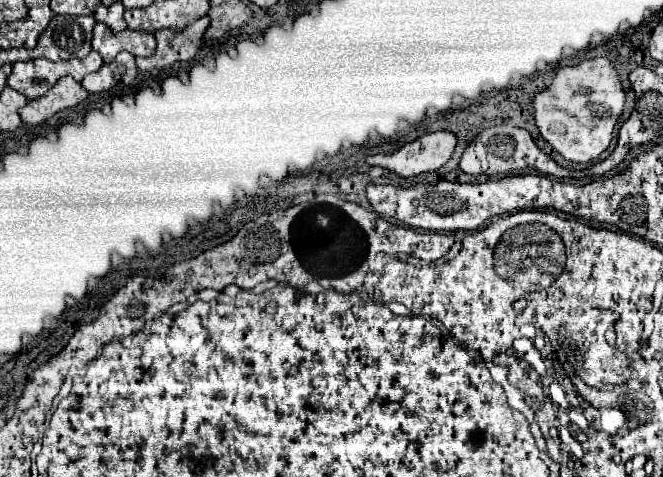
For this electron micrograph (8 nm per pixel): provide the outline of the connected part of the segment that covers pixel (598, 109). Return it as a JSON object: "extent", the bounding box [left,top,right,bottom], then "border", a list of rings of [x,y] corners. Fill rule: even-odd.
{"extent":[534,58,626,162],"border":[[[608,58],[584,60],[578,66],[560,68],[552,84],[538,92],[534,106],[534,122],[540,136],[570,162],[594,162],[610,146],[614,126],[624,112],[626,92],[616,68]]]}

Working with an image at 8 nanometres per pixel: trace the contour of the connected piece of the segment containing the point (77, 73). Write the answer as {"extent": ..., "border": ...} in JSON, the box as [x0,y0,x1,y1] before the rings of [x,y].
{"extent":[8,50,102,100],"border":[[[94,50],[82,60],[74,58],[52,62],[46,58],[36,58],[28,62],[16,62],[12,66],[8,86],[24,94],[28,100],[34,100],[44,96],[48,88],[52,88],[62,76],[72,76],[74,80],[82,82],[88,72],[96,72],[102,64],[102,56]]]}

